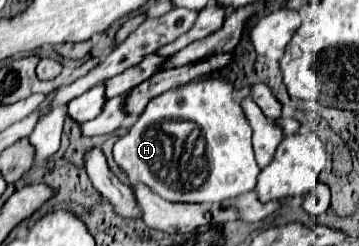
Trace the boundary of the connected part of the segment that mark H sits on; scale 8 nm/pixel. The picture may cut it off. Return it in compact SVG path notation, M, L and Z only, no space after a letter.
M199 76L193 82L175 86L171 90L159 94L157 98L149 100L149 104L143 110L143 114L139 116L139 120L127 130L127 134L123 134L115 142L113 158L115 158L117 166L127 174L131 184L145 184L151 192L155 192L157 196L161 196L163 200L169 200L169 202L221 202L221 200L227 200L227 198L235 198L239 194L245 194L245 192L253 190L255 184L257 184L257 174L259 174L259 166L255 162L255 154L253 146L251 146L249 120L245 118L245 112L243 112L241 104L235 102L235 84L231 80L227 80L227 78L221 78L221 76Z

